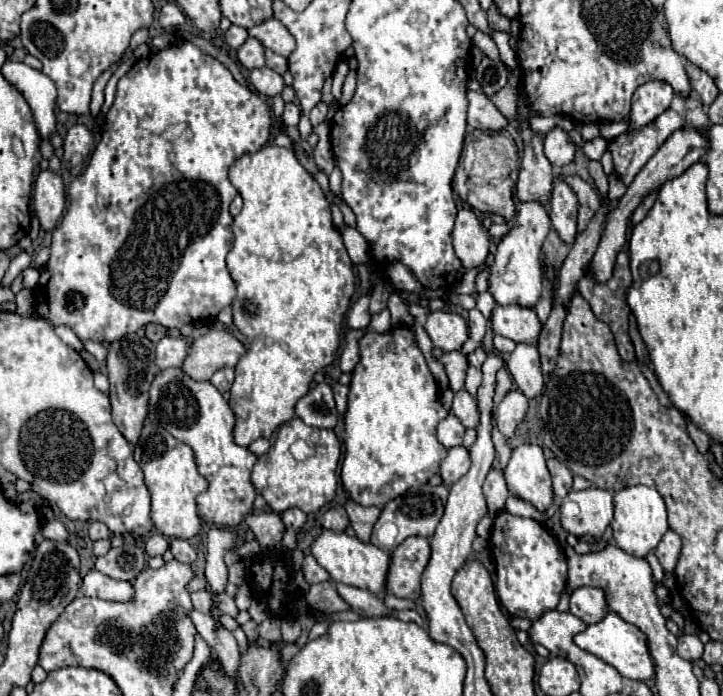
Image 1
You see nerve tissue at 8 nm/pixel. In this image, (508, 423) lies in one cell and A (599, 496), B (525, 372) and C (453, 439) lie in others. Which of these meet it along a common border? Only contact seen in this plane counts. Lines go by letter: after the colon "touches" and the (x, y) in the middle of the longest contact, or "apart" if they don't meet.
A: apart
B: touches (522, 393)
C: apart

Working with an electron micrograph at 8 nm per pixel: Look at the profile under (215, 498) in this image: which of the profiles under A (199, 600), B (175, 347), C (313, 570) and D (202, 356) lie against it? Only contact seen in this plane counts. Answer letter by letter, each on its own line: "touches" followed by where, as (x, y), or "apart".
A: apart
B: touches (169, 368)
C: apart
D: touches (191, 377)

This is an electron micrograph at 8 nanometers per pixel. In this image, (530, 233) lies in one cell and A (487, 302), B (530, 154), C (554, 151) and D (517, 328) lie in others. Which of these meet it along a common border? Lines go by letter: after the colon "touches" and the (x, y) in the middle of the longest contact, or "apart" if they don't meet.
A: touches (492, 296)
B: touches (531, 201)
C: apart
D: touches (516, 304)

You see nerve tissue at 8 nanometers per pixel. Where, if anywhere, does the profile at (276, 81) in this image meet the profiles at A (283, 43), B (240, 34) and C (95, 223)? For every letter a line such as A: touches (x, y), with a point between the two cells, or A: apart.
A: apart
B: apart
C: touches (256, 92)

